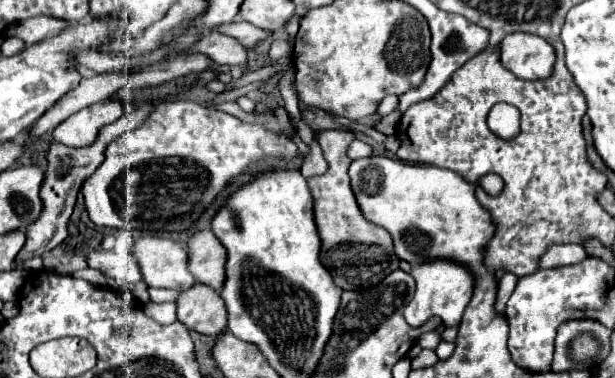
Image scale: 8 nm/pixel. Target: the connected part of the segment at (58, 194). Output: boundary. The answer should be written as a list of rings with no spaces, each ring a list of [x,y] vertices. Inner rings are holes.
[[[162,100],[146,102],[140,105],[137,109],[129,107],[129,117],[122,117],[120,120],[117,120],[115,122],[115,127],[107,127],[107,132],[99,132],[96,142],[91,146],[72,148],[60,144],[60,142],[56,142],[56,140],[50,142],[50,150],[48,150],[48,154],[46,154],[46,160],[48,160],[46,178],[44,178],[44,184],[42,184],[42,190],[40,190],[40,198],[42,198],[42,202],[44,202],[44,210],[42,210],[42,214],[38,216],[38,220],[32,222],[32,224],[26,228],[26,236],[28,236],[28,240],[26,240],[26,246],[24,246],[24,248],[20,250],[20,254],[18,254],[18,260],[28,260],[28,258],[32,258],[32,256],[42,256],[44,252],[52,250],[54,246],[58,246],[60,242],[66,240],[66,236],[68,236],[68,234],[66,234],[66,226],[68,226],[68,220],[70,220],[70,216],[72,216],[72,210],[74,210],[78,192],[82,190],[82,184],[86,182],[86,178],[90,178],[90,176],[94,174],[94,170],[102,164],[102,160],[104,160],[104,152],[108,144],[124,132],[129,131],[130,129],[133,130],[138,126],[140,127],[146,118],[153,112],[158,103],[161,102]]]

